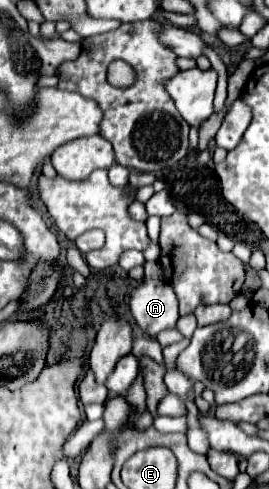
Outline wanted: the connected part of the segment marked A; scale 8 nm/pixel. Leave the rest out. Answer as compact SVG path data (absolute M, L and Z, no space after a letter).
M147 279L143 285L135 287L131 291L129 307L133 319L149 337L173 329L179 319L177 297L169 285L163 285L163 281Z

